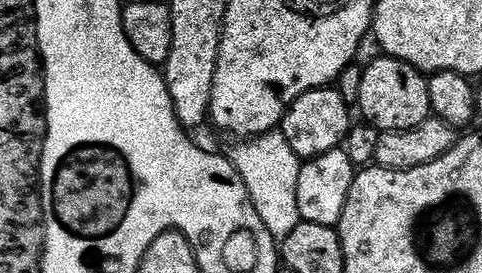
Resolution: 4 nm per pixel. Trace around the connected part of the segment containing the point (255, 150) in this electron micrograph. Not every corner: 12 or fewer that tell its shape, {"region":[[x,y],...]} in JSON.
{"region":[[281,129],[230,152],[260,222],[281,238],[300,219],[301,159]]}

